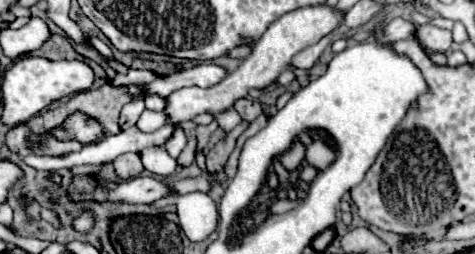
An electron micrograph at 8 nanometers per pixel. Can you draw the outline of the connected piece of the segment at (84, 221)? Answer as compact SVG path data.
M82 210L82 212L74 218L74 230L80 232L80 234L90 232L90 230L94 228L94 224L96 224L96 218L94 218L94 214L92 214L90 210Z

